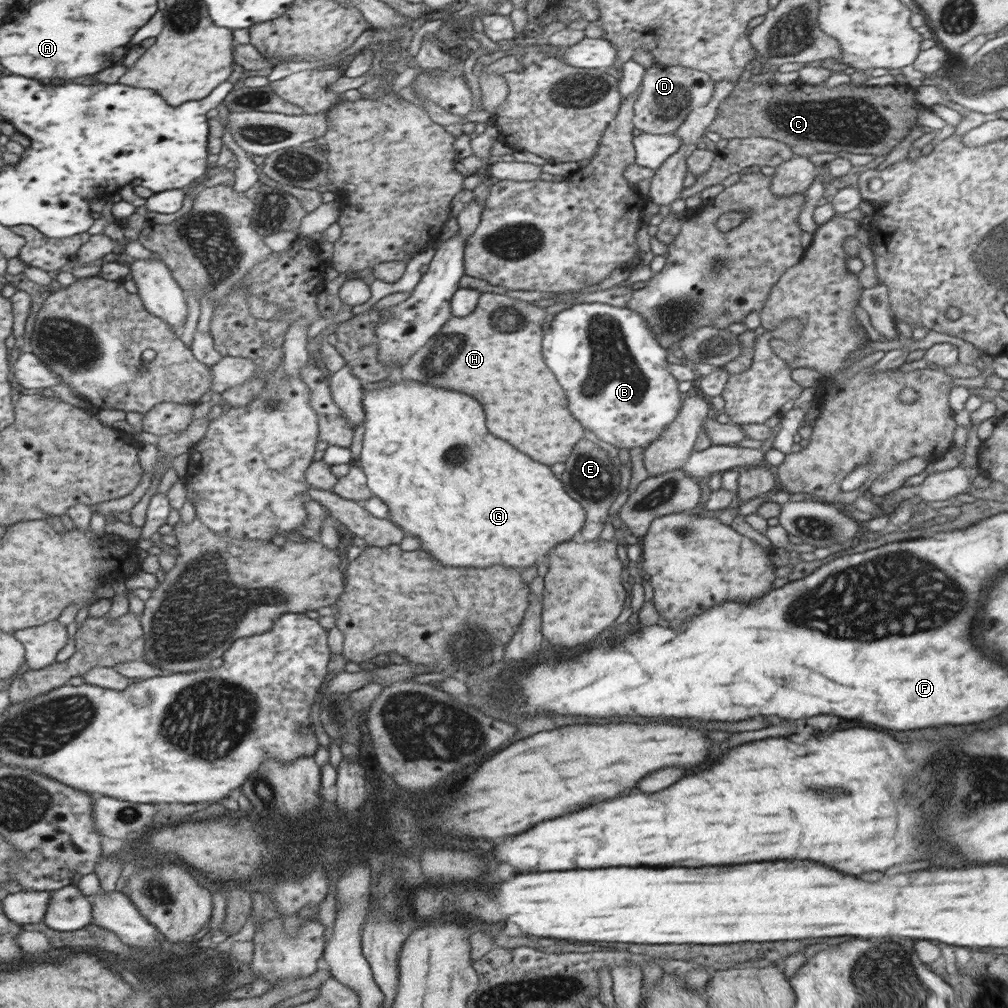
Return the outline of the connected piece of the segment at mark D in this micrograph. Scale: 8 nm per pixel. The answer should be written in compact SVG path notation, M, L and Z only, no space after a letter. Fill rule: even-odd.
M652 65L649 69L645 69L641 94L633 106L633 123L642 132L666 133L662 130L662 118L666 119L666 126L670 126L670 122L678 120L680 116L686 118L686 114L679 112L688 112L690 106L706 104L706 100L714 93L714 87L715 82L705 72L678 65Z

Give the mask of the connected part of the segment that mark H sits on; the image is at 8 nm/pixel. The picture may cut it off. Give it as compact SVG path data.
M481 292L478 304L471 314L450 317L450 320L444 323L440 331L432 336L425 346L403 364L399 377L472 394L484 406L486 424L494 436L508 440L520 452L532 456L536 462L542 462L546 466L550 467L558 462L565 463L574 444L584 438L584 428L580 428L581 424L568 412L564 390L560 388L556 376L546 368L542 360L540 344L542 344L542 336L545 336L546 315L546 309L536 304L532 305L506 294Z

